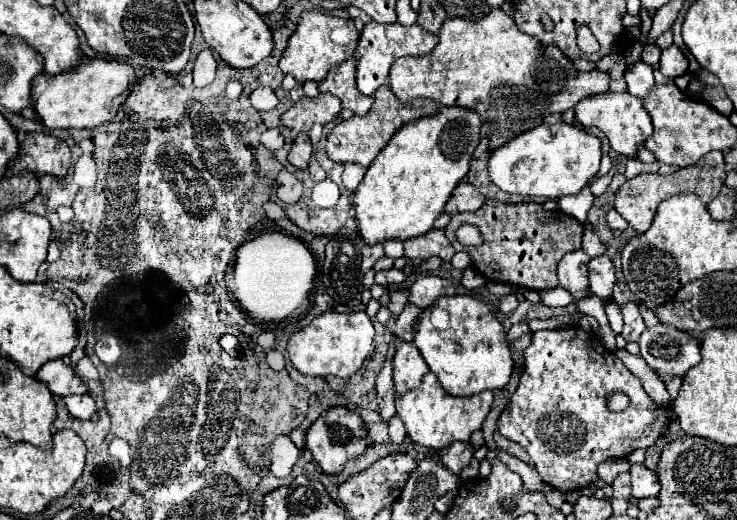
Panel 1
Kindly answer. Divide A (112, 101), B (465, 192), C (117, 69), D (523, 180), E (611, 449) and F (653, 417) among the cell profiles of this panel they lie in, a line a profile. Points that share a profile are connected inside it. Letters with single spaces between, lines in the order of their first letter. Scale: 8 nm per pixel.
A C
B
D
E F

